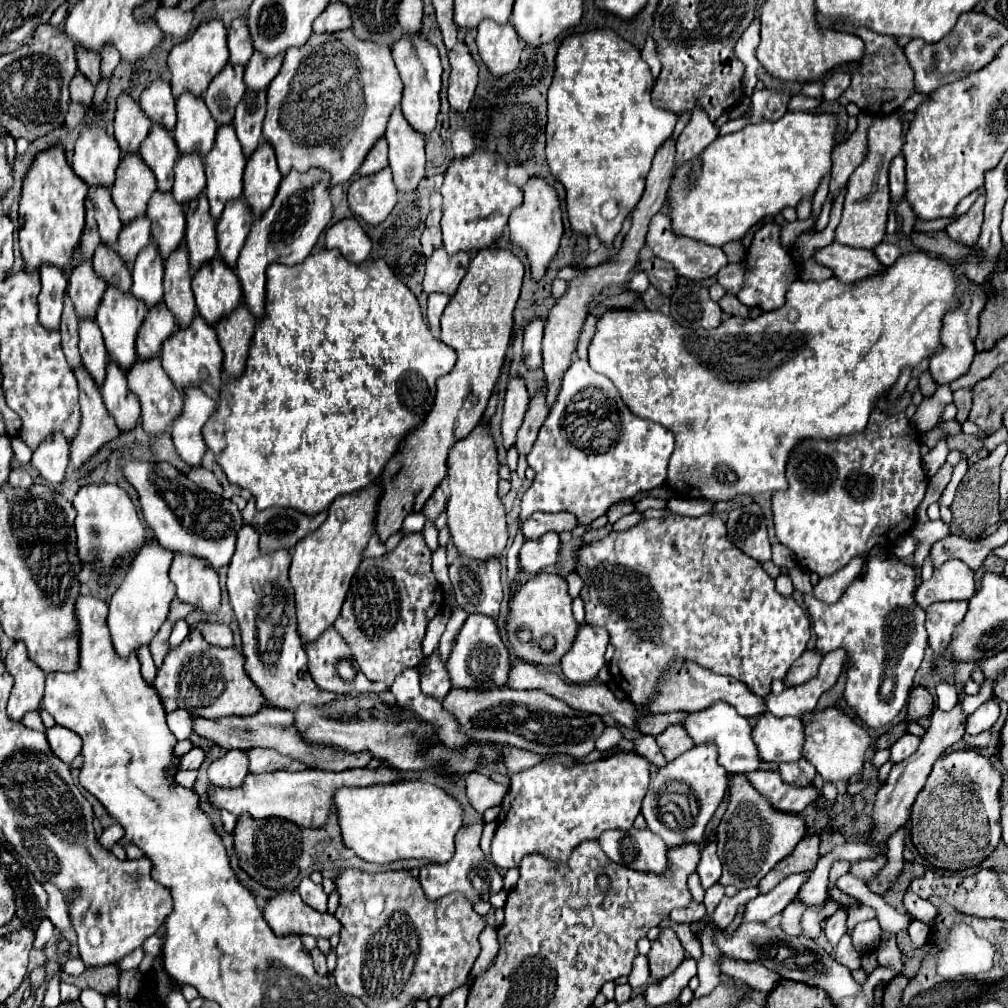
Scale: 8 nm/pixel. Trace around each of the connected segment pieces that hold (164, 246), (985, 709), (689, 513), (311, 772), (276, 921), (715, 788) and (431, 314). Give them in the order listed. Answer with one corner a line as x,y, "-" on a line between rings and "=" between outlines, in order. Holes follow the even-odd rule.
156,191
148,201
148,217
152,219
152,239
160,247
160,255
168,255
178,249
184,239
184,205
176,203
172,191
=
988,699
986,703
982,703
970,717
966,723
966,733
968,735
978,735
982,731
988,731
996,719
1000,717
1000,707
996,699
=
668,499
666,509
678,515
686,515
686,517
698,517
704,513
712,512
712,503
704,501
704,499
=
390,767
374,769
346,769
346,771
324,771
324,769
304,769
304,771
272,771
272,773
248,773
240,787
208,787
208,799
216,809
226,809
234,815
248,813
252,819
282,817
294,821
302,827
320,827
326,823
328,811
332,811
332,795
340,787
348,785
374,785
374,783
394,783
400,781
400,771
=
282,891
280,895
266,901
262,915
276,935
312,935
332,937
340,933
340,921
330,913
320,913
308,907
298,891
=
702,743
694,745
690,751
652,773
650,787
642,803
642,815
646,817
648,829
656,831
656,835
660,835
668,847
676,847
680,843
698,843
704,837
706,825
724,799
728,787
728,773
718,765
716,759
718,747
714,743
-
668,815
674,815
676,825
672,819
668,819
=
430,293
428,295
428,323
430,323
432,331
440,329
440,317
442,317
448,301
450,301
450,297
446,293

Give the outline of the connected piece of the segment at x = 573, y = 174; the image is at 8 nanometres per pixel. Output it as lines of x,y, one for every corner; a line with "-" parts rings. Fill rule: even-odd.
594,29
570,35
562,41
556,55
556,71
548,89
546,159
552,175
566,187
566,203
572,229
584,235
596,233
604,245
612,245
614,237
622,229
626,215
640,201
654,153
672,135
676,125
676,115
672,111
654,107
652,81
654,77
648,63
642,59
640,49
618,37
612,29
-
608,199
616,199
620,207
620,213
612,221
606,221
600,215
600,207

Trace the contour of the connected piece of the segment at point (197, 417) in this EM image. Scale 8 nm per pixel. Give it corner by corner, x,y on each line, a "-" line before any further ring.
188,387
184,391
184,409
172,423
172,441
180,457
192,467
200,465
206,453
202,427
210,419
212,411
216,411
214,407
214,399
200,387

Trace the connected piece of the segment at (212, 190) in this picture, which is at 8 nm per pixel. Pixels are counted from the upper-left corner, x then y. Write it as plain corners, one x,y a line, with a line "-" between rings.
232,123
218,127
214,147
204,157
204,165
208,179
206,195
210,201
210,215
218,219
224,205
230,199
242,195
242,175
246,167
246,157

